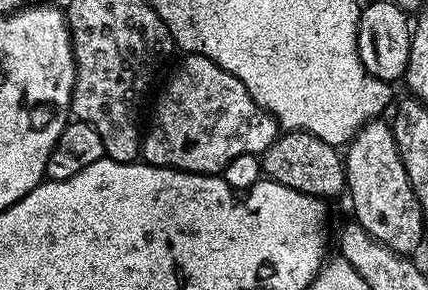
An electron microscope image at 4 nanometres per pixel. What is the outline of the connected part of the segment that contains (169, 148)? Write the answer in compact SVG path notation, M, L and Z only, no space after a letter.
M187 55L184 60L184 63L176 69L175 76L164 85L163 92L160 93L159 100L155 103L155 112L151 115L151 128L148 131L146 128L141 139L142 162L152 163L154 167L172 167L178 171L192 171L202 175L219 175L225 169L225 165L229 165L229 161L233 161L233 157L241 157L242 155L262 156L263 151L269 145L273 145L273 141L281 134L281 128L275 116L270 115L261 105L257 105L257 101L253 101L253 97L249 97L249 89L245 89L245 85L241 85L241 81L237 81L237 77L233 73L221 69L221 65L209 61L204 55Z

